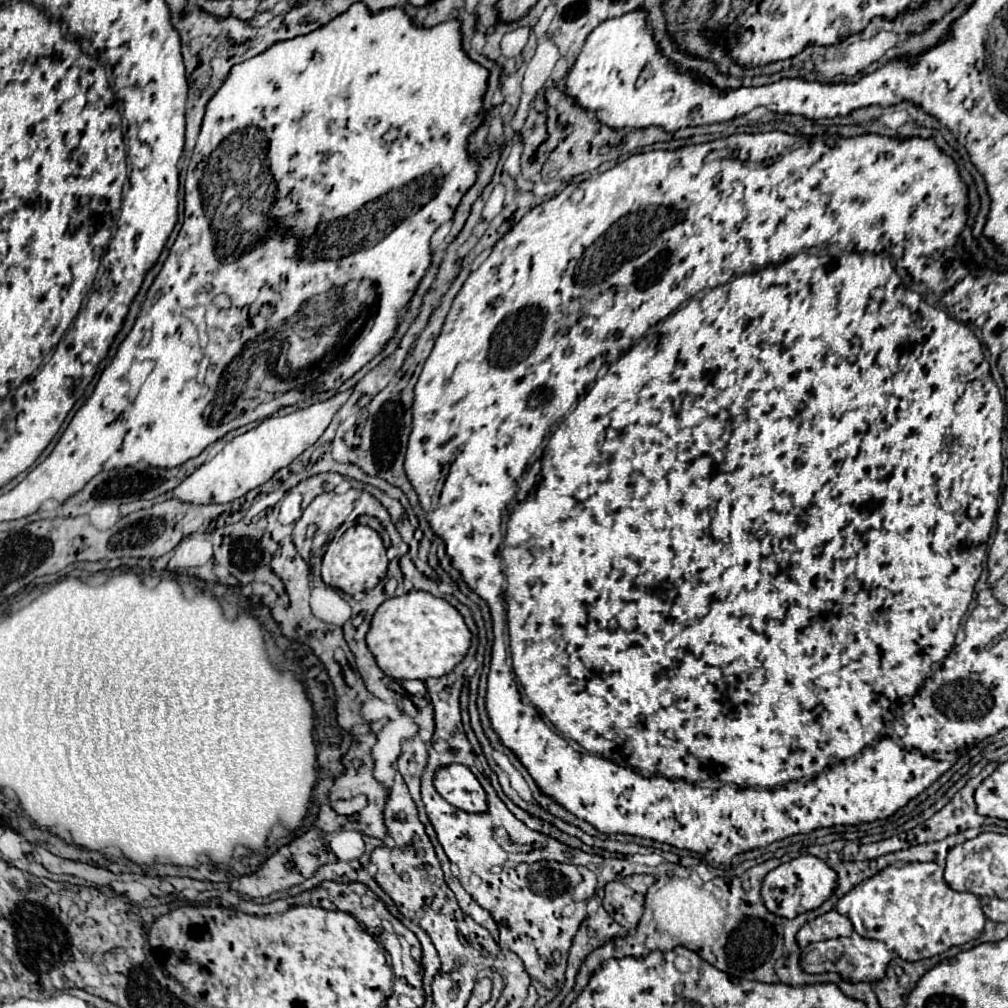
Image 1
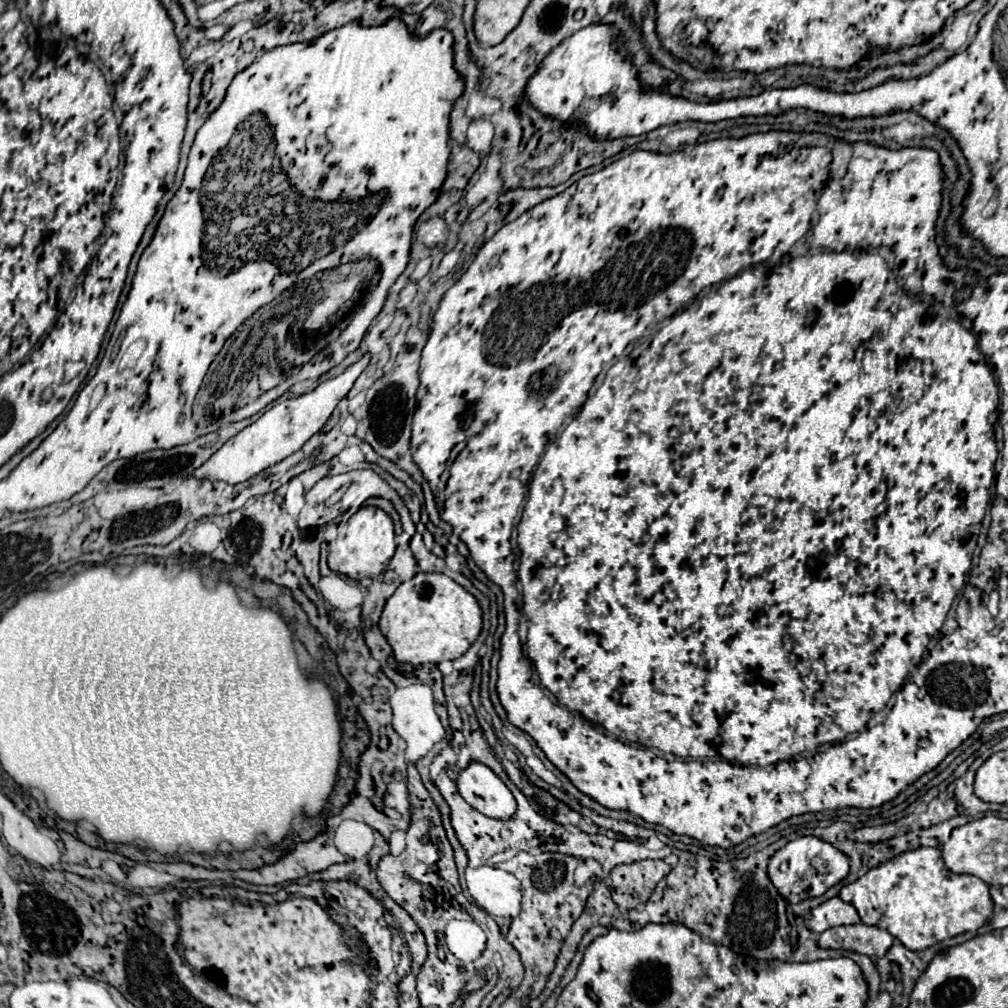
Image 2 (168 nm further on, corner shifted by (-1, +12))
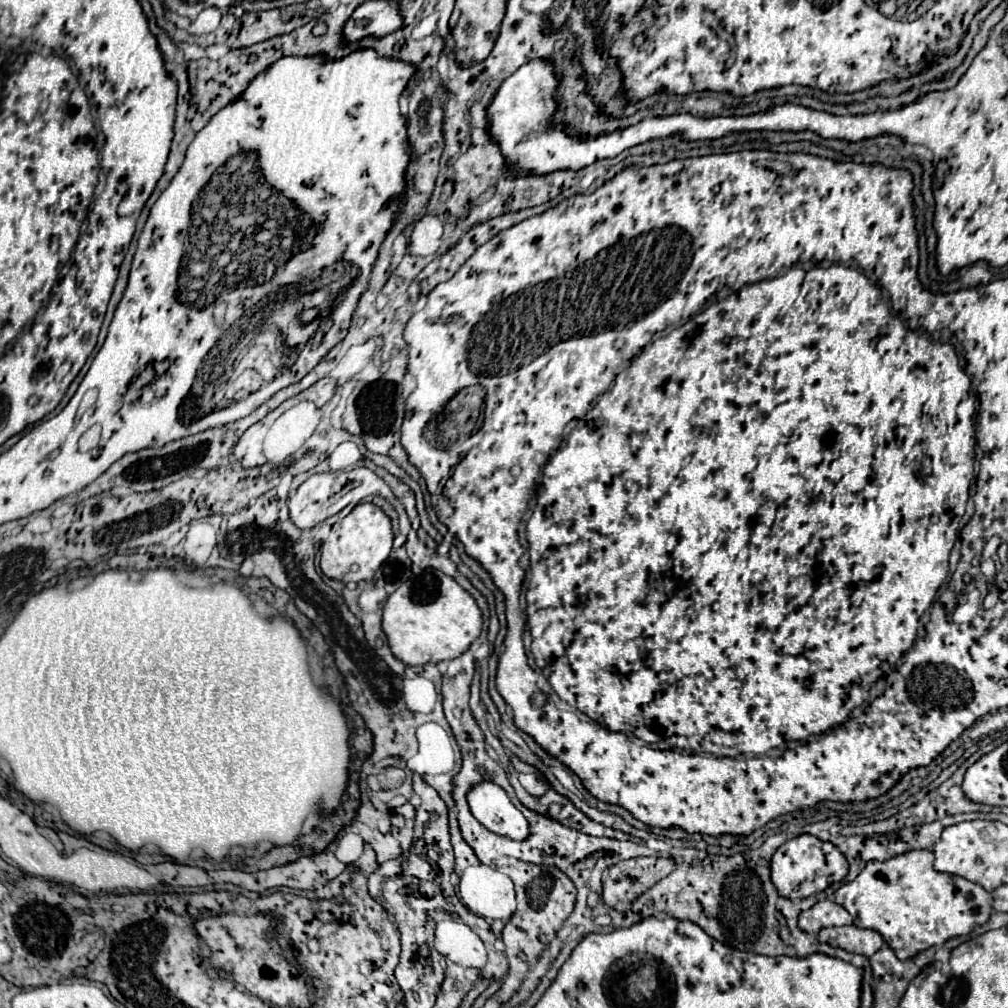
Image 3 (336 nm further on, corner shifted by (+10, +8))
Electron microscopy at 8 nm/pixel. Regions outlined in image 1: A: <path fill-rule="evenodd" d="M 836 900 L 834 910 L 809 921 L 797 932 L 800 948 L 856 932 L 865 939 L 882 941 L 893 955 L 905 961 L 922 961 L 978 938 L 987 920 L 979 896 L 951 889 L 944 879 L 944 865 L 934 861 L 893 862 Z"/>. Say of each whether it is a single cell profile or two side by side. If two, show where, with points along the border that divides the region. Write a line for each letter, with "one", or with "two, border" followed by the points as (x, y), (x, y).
A: two, border (834, 910), (844, 915), (850, 921), (854, 931)

